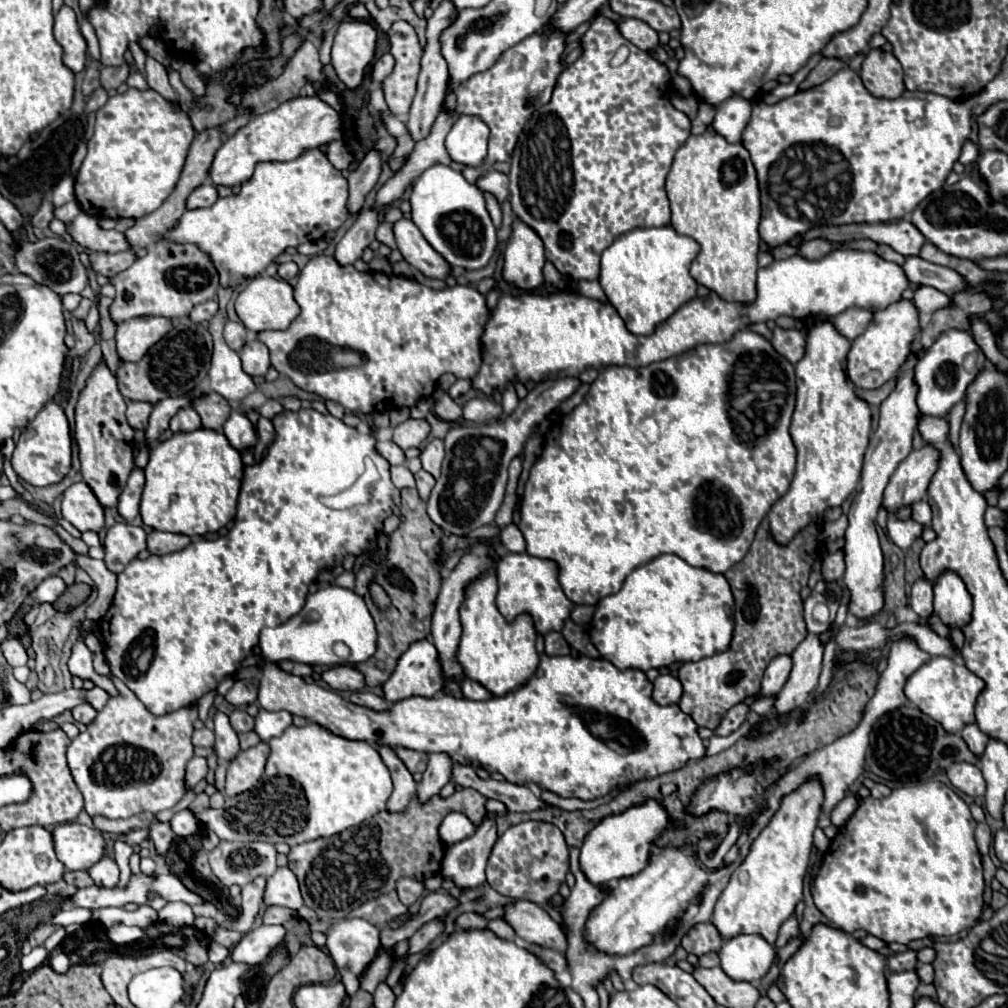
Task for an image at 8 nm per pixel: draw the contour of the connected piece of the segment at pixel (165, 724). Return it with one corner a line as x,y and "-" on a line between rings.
114,675
110,679
118,687
120,695
112,697
106,707
98,711
94,723
88,723
86,729
68,747
68,767
78,789
84,795
84,809
90,817
102,815
108,819
126,819
144,811
158,813
172,809
186,793
184,775
186,763
194,757
194,745
190,737
194,731
192,723
198,719
196,705
188,705
172,711
170,715
156,717
146,711
144,703
120,679
114,679

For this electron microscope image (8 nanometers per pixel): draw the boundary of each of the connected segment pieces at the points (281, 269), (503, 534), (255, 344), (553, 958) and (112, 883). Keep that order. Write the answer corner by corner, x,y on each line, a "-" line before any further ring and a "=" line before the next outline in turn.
286,261
286,263
280,263
280,265
278,265
278,275
280,275
282,279
290,281
290,279
294,279
294,277
298,275
298,265
296,265
294,261
=
510,523
510,525
506,525
506,527
500,529
500,543
502,543
508,551
512,551
512,553
524,553
524,551
526,551
524,537
522,537
520,529
518,529
514,523
=
250,339
242,351
240,351
240,359
242,359
242,369
256,377
256,375
266,375
268,367
270,367
270,357
268,357
268,347
264,343
260,343
258,339
=
528,945
528,951
536,955
538,959
542,959
542,963
546,963
546,967
550,967
554,973
566,971
566,959
560,951
550,951
544,947
534,947
534,945
=
104,855
94,867
90,867
90,877
98,887
116,887
118,885
118,865
110,855

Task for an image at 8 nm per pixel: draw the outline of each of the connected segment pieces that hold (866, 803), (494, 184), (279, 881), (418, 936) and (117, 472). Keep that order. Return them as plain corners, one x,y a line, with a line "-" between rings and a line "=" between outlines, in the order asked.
928,781
928,783
920,783
914,787
900,787
894,789
890,797
884,799
874,799
874,797
866,797
860,801
860,807
856,809
856,813
850,817
850,821
838,831
838,835
832,839
826,857
820,865
820,871
814,879
812,885
812,897
816,907
828,917
828,921
838,927
844,929
848,933
856,931
856,929
864,929
870,935
876,935
878,939
886,941
886,943
904,943
908,945
914,939
924,939
930,935
938,935
938,937
952,937
958,935
970,927
974,927
976,923
980,923
982,917
982,909
984,909
984,879
982,879
982,863
980,863
980,851
976,847
974,841
974,829
976,829
976,821
970,815
968,805
944,783
938,781
=
490,169
486,173
486,177
482,177
478,183
476,183
482,191
488,191
492,193
500,203
506,201
508,197
508,175
496,171
496,169
=
280,867
270,875
264,889
264,905
280,905
288,909
300,909
304,905
298,879
288,867
=
444,917
432,919
424,927
420,927
412,937
410,937
410,953
422,951
430,941
434,941
440,933
444,931
=
100,359
100,363
88,377
86,387
80,391
80,397
76,401
74,439
78,443
82,479
94,491
98,503
102,503
104,509
116,507
122,487
126,485
128,475
134,469
134,463
132,463
132,459
134,459
134,447
132,447
134,431
128,425
124,411
126,411
126,403
118,391
116,377
108,369
106,361

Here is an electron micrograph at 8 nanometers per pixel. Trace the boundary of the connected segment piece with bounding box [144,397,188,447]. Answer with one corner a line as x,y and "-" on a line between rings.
170,397
170,399
162,399
154,405
152,409
152,415
150,415
150,421
148,421
148,427
146,427
146,443
152,447
160,435
168,429
168,423
172,419
172,415
180,409
188,405
188,401
184,397

